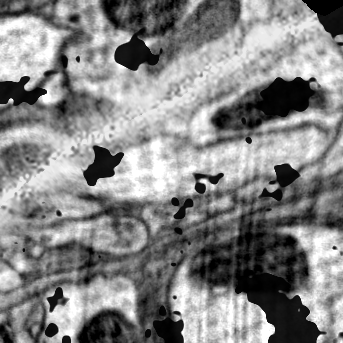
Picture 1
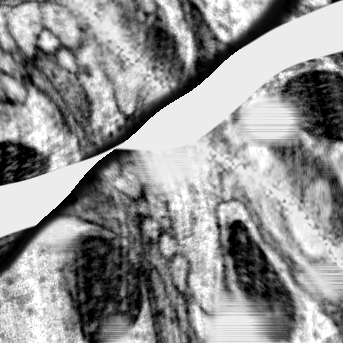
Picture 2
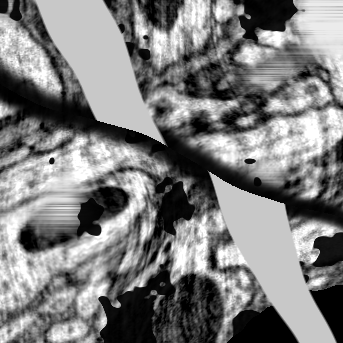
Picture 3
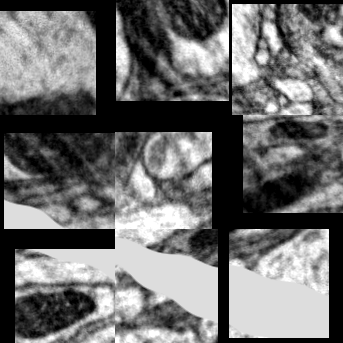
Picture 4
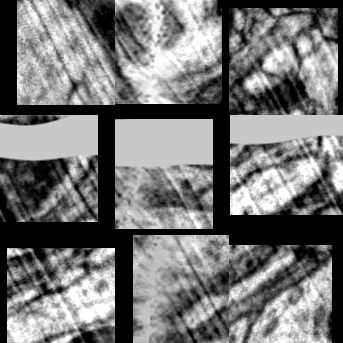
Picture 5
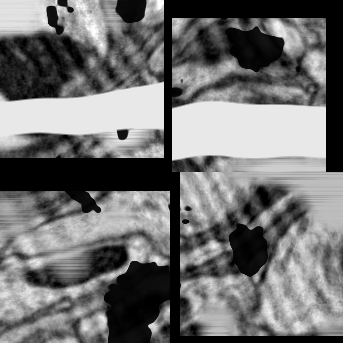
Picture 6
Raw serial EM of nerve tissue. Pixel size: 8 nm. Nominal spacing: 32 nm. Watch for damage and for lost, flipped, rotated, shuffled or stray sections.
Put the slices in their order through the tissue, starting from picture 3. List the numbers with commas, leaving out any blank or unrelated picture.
3, 5, 6, 1, 2, 4

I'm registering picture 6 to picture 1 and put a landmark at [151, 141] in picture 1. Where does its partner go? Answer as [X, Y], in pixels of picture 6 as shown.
[194, 233]

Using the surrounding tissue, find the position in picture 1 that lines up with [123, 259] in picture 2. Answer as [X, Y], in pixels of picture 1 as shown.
[223, 244]

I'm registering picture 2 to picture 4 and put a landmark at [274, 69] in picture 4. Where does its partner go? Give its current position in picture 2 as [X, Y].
[12, 61]

